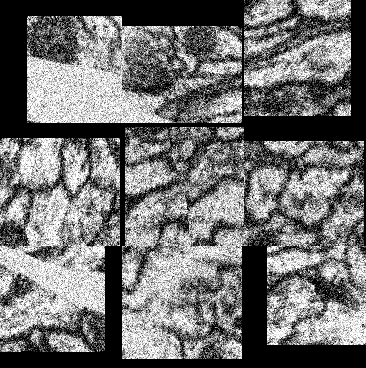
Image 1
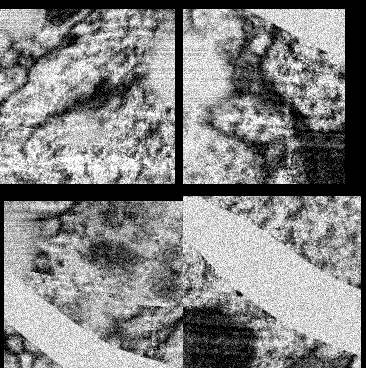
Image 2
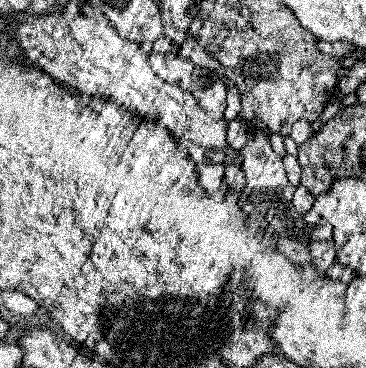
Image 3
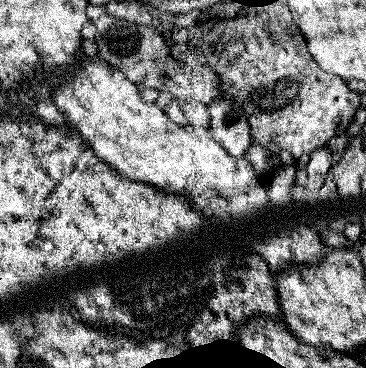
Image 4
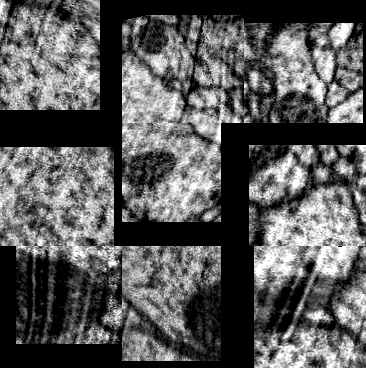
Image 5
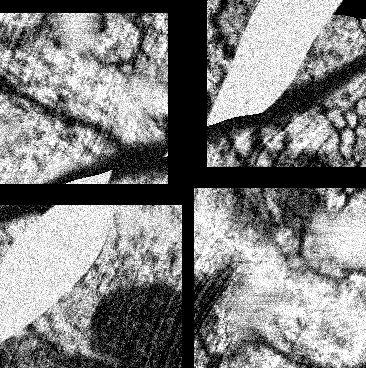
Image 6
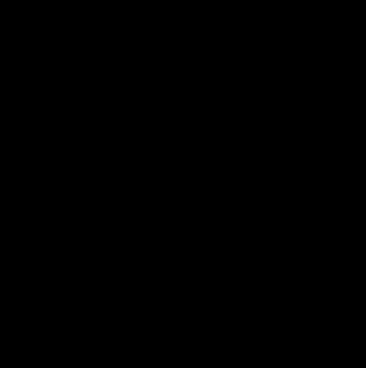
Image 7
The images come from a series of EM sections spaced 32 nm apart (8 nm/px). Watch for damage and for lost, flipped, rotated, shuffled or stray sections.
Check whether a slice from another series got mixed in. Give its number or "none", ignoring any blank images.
1

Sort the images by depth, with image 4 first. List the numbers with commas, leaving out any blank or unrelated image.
4, 5, 3, 6, 2

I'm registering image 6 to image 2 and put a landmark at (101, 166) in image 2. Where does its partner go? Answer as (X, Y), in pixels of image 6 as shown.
(26, 164)

